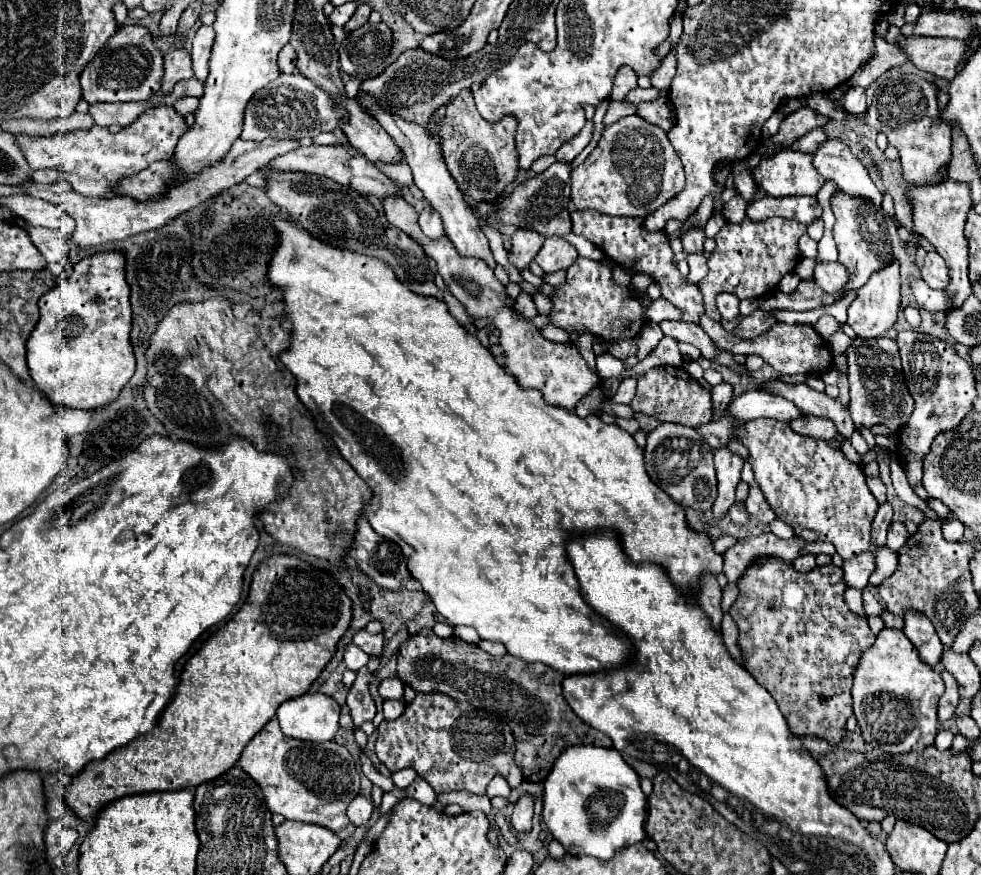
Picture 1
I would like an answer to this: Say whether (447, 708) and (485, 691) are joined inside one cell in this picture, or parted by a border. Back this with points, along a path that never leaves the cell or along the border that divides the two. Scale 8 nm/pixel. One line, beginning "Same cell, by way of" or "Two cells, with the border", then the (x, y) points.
Two cells, with the border (425, 692), (447, 694), (454, 697), (455, 701), (469, 702), (472, 706), (485, 710), (497, 717)

